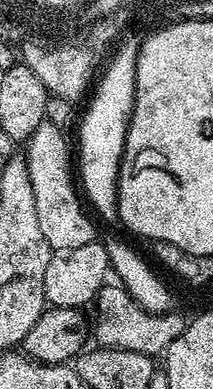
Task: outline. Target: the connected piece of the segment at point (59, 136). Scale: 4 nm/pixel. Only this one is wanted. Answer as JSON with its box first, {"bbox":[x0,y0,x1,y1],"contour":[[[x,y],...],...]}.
{"bbox":[26,120,98,251],"contour":[[[44,120],[26,141],[26,160],[30,171],[30,183],[34,183],[34,204],[38,206],[38,224],[42,227],[42,235],[46,235],[46,243],[50,243],[54,251],[82,247],[82,243],[90,243],[98,237],[95,227],[92,226],[93,218],[84,214],[85,206],[74,180],[74,153],[73,150],[72,153],[68,150],[68,141],[64,134],[66,133],[63,128]]]}

